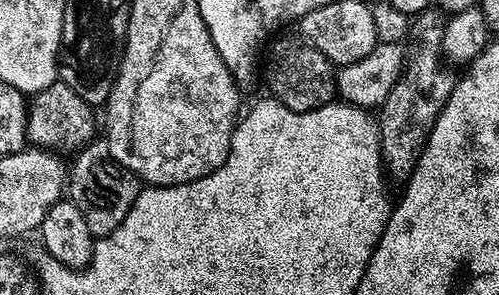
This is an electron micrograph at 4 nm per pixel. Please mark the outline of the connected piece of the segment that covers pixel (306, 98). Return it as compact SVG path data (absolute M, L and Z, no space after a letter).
M275 39L266 44L261 59L261 79L267 82L270 94L279 103L294 111L317 109L323 103L332 102L336 94L333 64L306 39Z

